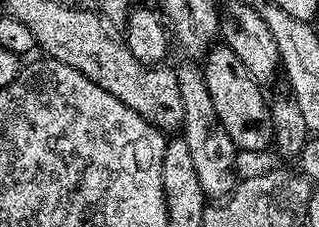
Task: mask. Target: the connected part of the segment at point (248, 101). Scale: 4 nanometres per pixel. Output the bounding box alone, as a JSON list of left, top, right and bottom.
[200,45,274,152]

